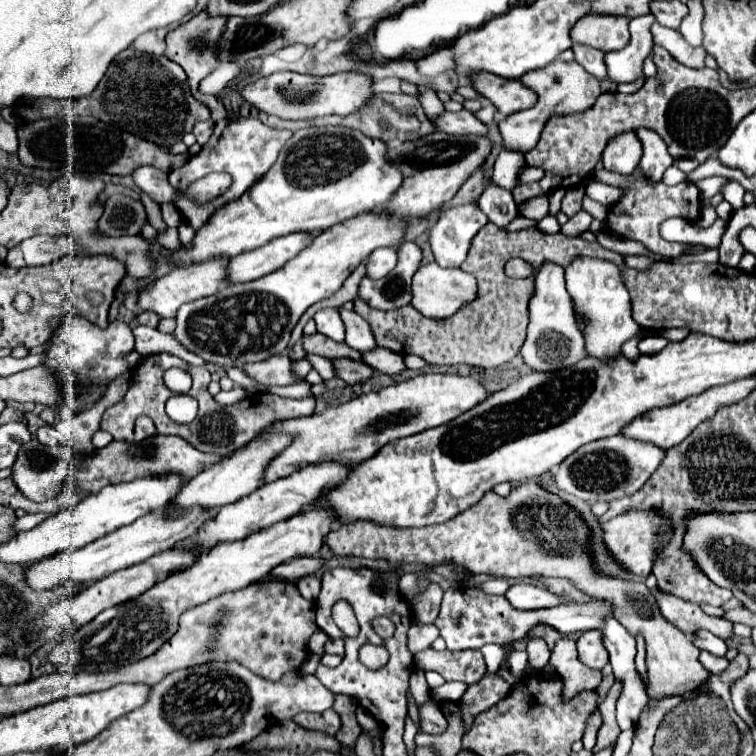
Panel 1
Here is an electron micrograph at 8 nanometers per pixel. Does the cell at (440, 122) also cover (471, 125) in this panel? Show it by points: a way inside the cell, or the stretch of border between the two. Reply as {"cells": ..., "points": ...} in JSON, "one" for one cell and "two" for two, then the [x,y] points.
{"cells":"one","points":[[455,125]]}

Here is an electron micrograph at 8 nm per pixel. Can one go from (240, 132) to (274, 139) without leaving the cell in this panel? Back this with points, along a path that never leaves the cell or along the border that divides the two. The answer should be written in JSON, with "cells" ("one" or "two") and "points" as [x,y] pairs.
{"cells":"one","points":[[274,138]]}

